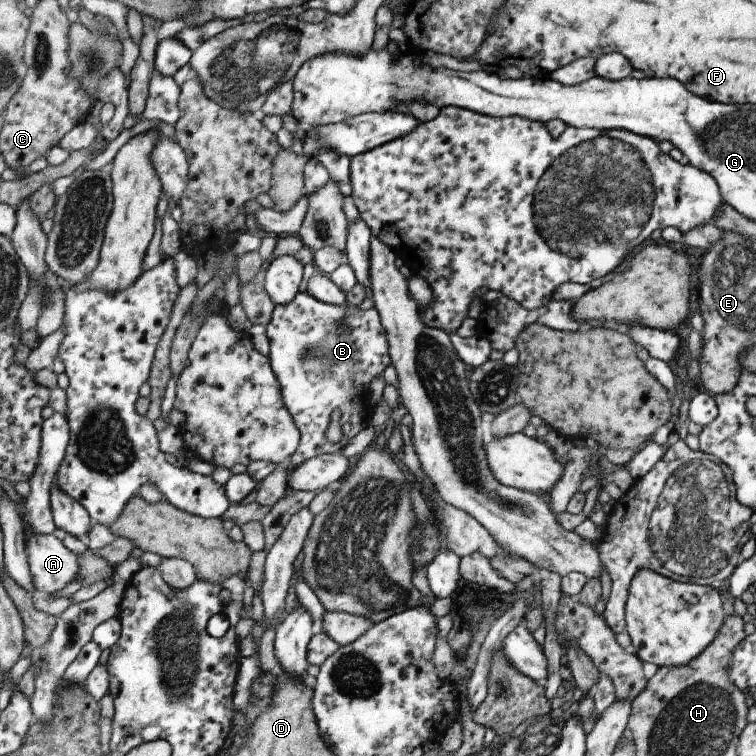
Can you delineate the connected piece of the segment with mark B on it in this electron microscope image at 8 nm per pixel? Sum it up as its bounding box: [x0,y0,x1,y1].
[267,290,392,476]

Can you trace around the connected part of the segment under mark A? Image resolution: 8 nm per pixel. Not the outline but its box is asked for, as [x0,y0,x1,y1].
[26,536,80,594]

